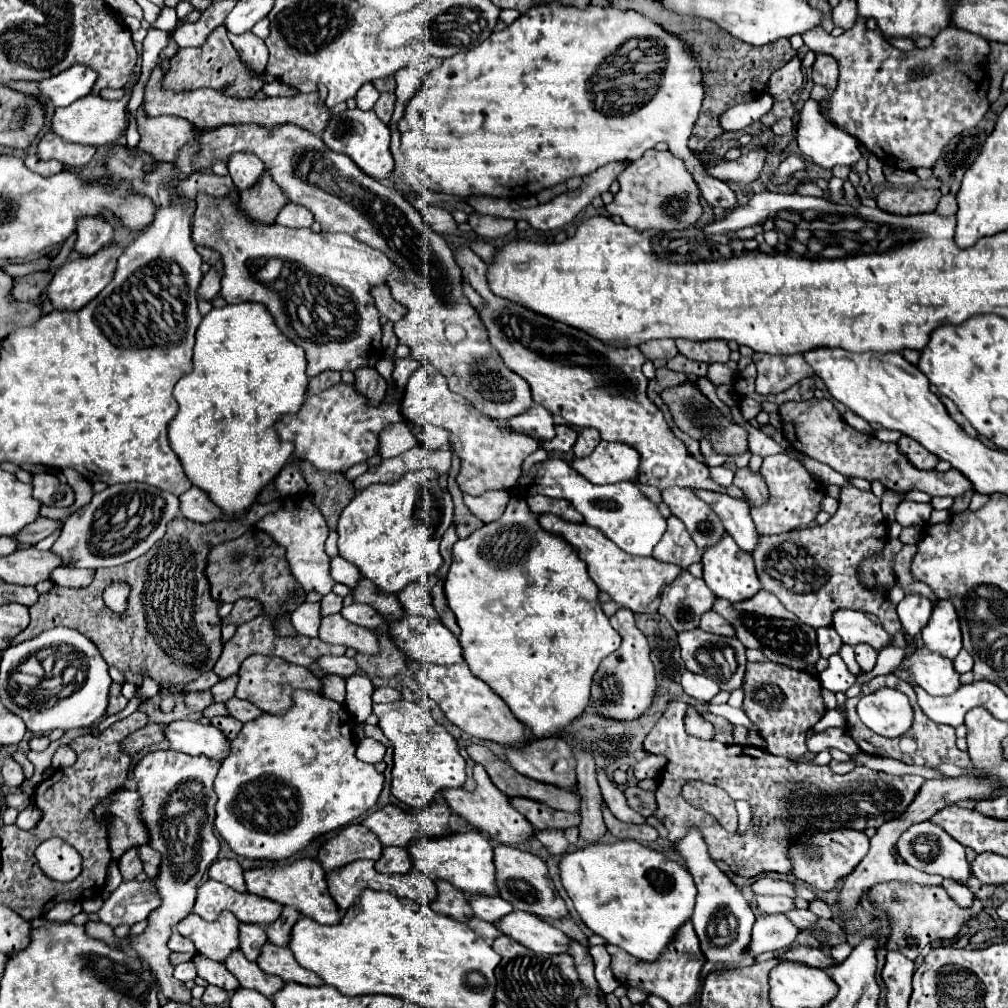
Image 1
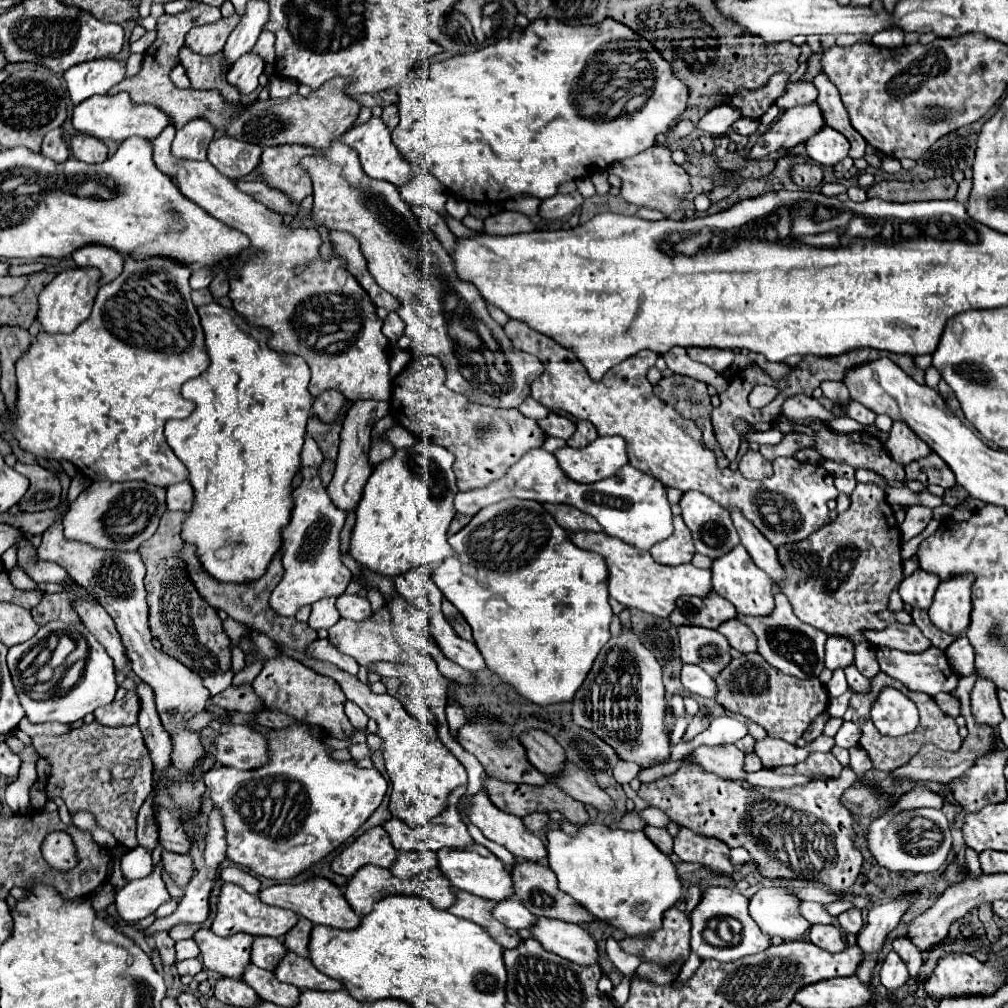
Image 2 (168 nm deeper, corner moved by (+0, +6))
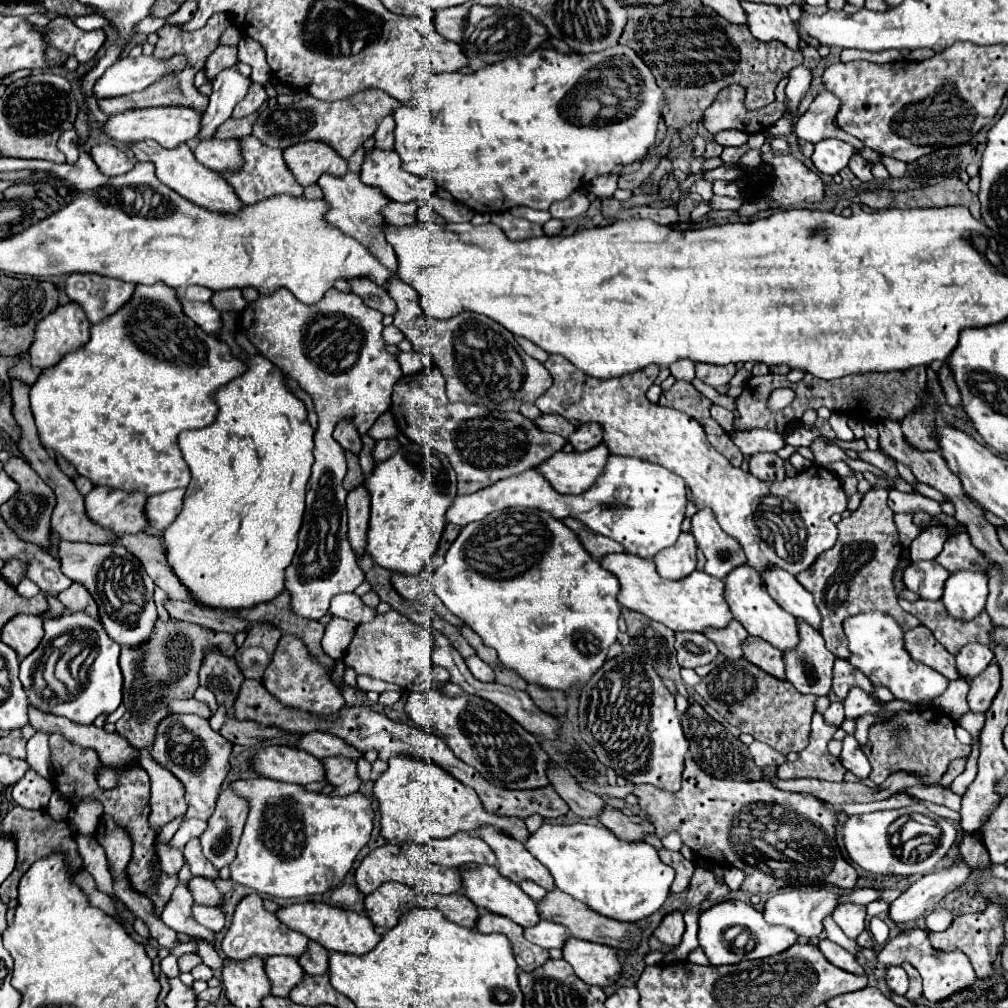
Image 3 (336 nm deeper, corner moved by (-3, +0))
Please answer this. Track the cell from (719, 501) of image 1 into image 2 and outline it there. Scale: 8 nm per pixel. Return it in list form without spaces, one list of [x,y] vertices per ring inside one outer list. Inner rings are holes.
[[[728,507],[728,511],[730,511],[734,527],[740,535],[740,543],[746,547],[752,561],[762,571],[766,571],[774,583],[780,581],[784,575],[782,575],[782,567],[780,567],[778,557],[776,557],[776,547],[764,535],[760,535],[760,531],[754,525],[750,525],[750,521],[742,515],[740,509]]]

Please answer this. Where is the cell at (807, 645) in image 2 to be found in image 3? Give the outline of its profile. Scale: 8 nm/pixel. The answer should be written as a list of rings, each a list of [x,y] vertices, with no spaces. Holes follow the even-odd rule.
[[[801,621],[797,625],[801,633],[801,645],[797,645],[793,653],[785,653],[789,683],[803,695],[829,695],[835,657],[825,647],[819,631],[809,625],[801,625]]]

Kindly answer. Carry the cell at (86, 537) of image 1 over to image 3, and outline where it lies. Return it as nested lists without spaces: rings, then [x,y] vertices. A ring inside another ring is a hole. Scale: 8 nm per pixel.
[[[93,487],[85,495],[85,507],[93,521],[113,533],[139,533],[147,529],[143,515],[143,505],[147,501],[145,493],[129,493],[111,487]]]

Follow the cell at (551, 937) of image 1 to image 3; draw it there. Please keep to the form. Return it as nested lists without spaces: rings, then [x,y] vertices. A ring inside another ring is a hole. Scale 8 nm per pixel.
[[[569,937],[569,945],[563,949],[565,961],[573,967],[575,975],[587,985],[609,987],[621,975],[621,963],[617,951],[607,945],[587,943],[575,937]]]

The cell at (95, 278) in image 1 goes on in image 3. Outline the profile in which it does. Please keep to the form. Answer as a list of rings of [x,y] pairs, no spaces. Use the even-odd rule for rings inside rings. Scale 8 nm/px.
[[[77,305],[57,307],[35,329],[35,339],[29,347],[31,365],[39,371],[57,365],[61,357],[81,349],[89,341],[89,327],[85,313]]]

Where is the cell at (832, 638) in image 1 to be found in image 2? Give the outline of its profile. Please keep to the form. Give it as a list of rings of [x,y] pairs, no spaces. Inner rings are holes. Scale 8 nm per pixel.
[[[830,635],[826,641],[826,667],[830,671],[846,667],[854,661],[854,643],[850,639]]]

